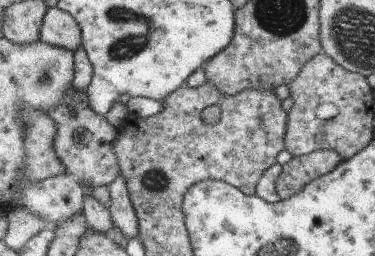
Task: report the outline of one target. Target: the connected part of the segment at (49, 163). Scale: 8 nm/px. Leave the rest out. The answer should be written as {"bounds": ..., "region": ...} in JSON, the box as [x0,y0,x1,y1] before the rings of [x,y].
{"bounds":[22,107,66,181],"region":[[[27,107],[22,112],[26,121],[26,167],[22,174],[27,181],[44,181],[66,174],[66,166],[59,160],[54,148],[58,136],[55,121],[43,111]]]}

